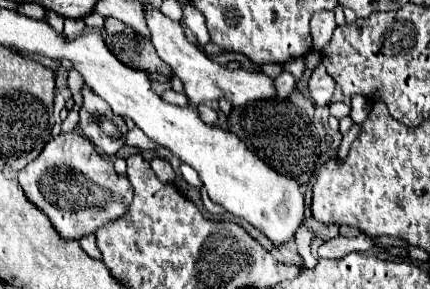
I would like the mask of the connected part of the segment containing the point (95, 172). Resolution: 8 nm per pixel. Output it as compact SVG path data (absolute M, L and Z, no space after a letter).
M75 131L53 137L39 157L35 157L23 171L19 171L19 185L25 197L41 209L51 225L65 239L79 239L85 233L93 233L99 223L117 219L127 211L133 199L133 187L127 177L119 177L103 155L99 155L87 137Z

